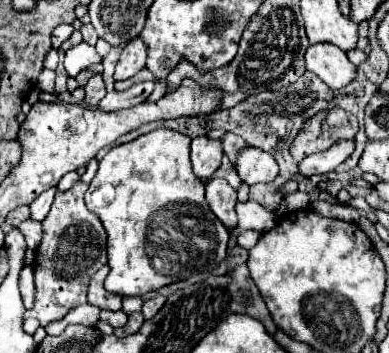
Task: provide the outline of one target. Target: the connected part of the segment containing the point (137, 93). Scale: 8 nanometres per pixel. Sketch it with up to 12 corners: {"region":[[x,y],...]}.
{"region":[[154,81],[133,89],[112,91],[100,101],[100,109],[120,111],[144,103]]}

